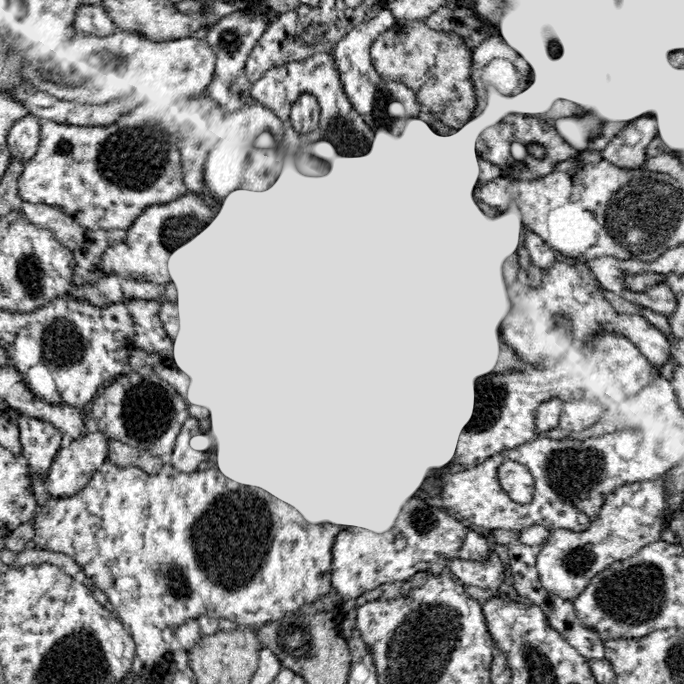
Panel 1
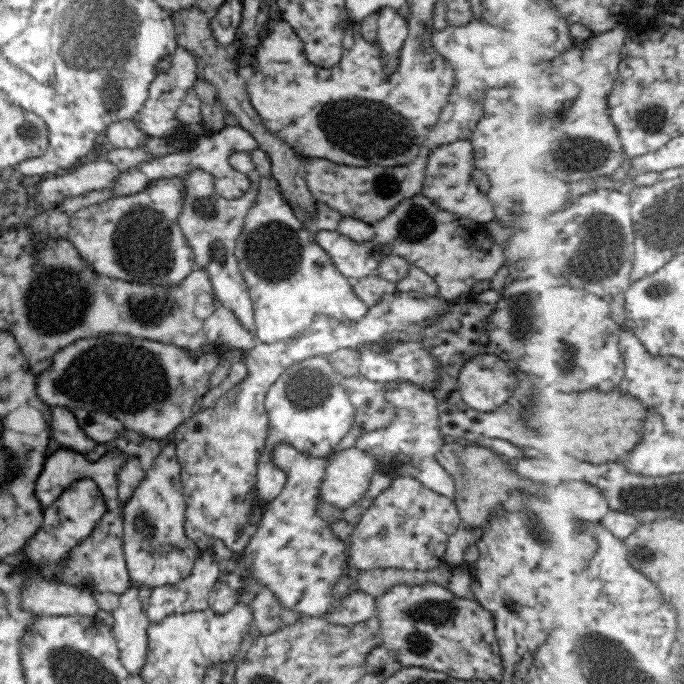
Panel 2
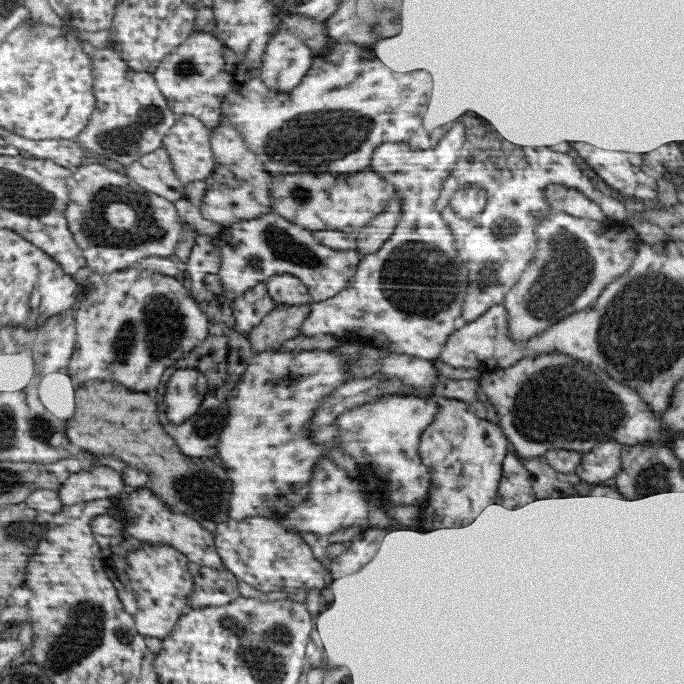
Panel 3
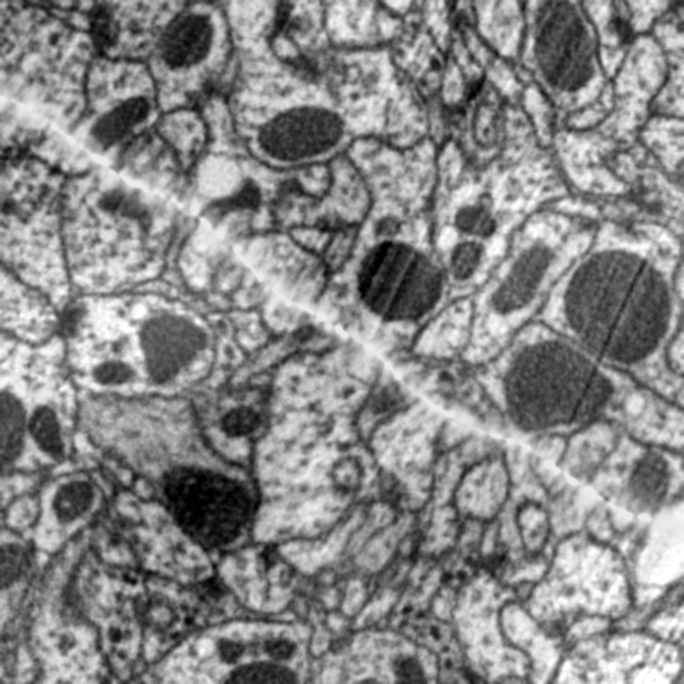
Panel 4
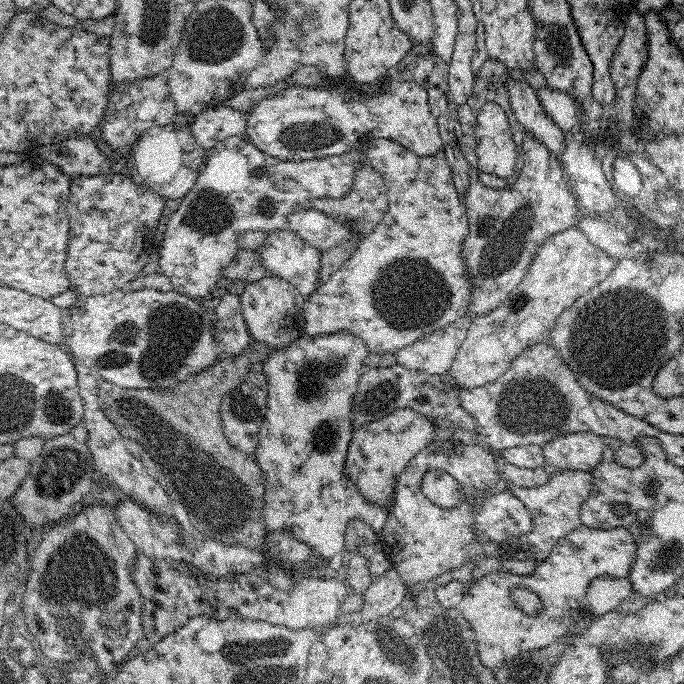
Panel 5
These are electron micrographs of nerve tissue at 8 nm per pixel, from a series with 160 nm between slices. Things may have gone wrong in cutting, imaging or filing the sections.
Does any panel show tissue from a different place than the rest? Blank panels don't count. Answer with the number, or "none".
none

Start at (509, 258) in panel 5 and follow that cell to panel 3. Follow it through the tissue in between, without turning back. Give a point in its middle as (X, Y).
(514, 167)

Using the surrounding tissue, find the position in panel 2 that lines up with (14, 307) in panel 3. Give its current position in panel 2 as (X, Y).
(683, 337)

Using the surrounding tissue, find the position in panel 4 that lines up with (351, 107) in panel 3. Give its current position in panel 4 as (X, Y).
(335, 103)

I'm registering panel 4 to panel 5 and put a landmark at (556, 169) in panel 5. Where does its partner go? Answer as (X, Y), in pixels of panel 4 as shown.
(544, 161)

